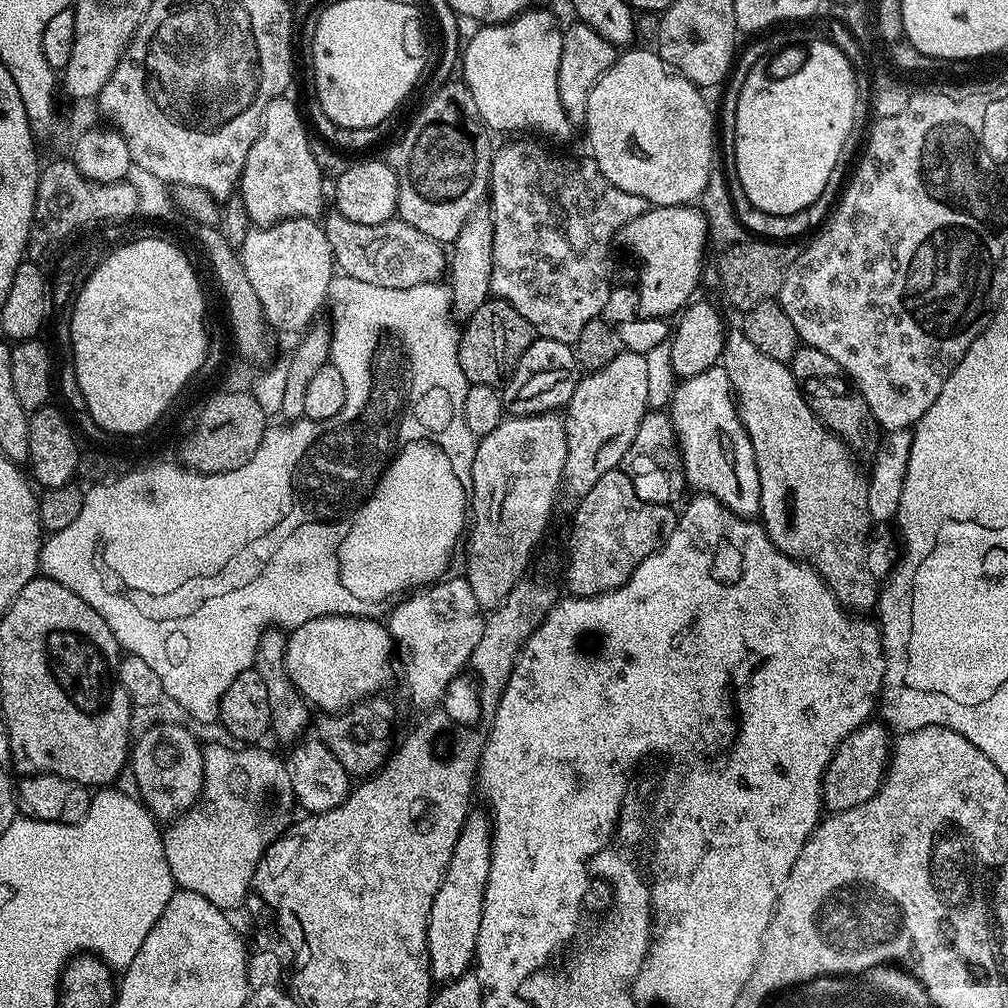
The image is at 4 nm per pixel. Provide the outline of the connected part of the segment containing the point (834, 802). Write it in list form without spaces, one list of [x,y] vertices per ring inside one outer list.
[[[869,722],[860,728],[855,728],[841,744],[836,747],[834,754],[830,758],[830,762],[824,771],[824,781],[822,782],[822,804],[829,813],[845,812],[846,810],[854,810],[854,806],[862,806],[870,798],[874,798],[874,794],[883,784],[885,775],[888,771],[888,762],[890,759],[890,735],[889,729],[880,722]]]

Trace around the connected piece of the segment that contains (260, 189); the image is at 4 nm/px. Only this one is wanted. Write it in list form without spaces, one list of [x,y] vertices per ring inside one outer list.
[[[287,95],[279,96],[266,106],[260,133],[254,146],[250,146],[246,166],[240,175],[238,195],[246,206],[249,221],[256,226],[316,218],[325,211],[326,179],[310,152],[310,132],[305,117],[301,109],[300,112],[296,109],[295,102],[288,99]]]

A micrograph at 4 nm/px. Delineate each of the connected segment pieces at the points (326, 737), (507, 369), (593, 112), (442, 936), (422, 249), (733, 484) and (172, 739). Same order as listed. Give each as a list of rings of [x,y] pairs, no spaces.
[[[379,699],[360,700],[352,707],[331,714],[321,715],[321,720],[314,724],[315,735],[342,762],[349,777],[367,778],[387,765],[393,755],[392,720],[388,712],[380,708]]]
[[[489,298],[470,319],[463,321],[458,346],[458,362],[462,366],[462,374],[466,374],[469,384],[481,384],[496,388],[503,385],[511,376],[522,354],[531,346],[534,333],[530,322],[514,310],[504,300]]]
[[[636,47],[621,51],[614,66],[610,66],[610,70],[598,78],[594,90],[590,90],[590,106],[586,106],[583,127],[588,128],[591,159],[618,190],[646,198],[649,206],[691,205],[703,197],[718,160],[718,124],[713,109],[712,112],[708,109],[705,93],[669,68],[659,52]]]
[[[476,810],[469,811],[428,919],[428,957],[432,963],[432,978],[437,985],[443,986],[449,980],[456,980],[473,967],[478,930],[482,926],[486,882],[490,878],[491,857],[491,819],[485,813],[483,816]]]
[[[332,210],[323,217],[322,227],[326,238],[330,238],[335,267],[351,280],[366,282],[370,286],[409,288],[434,284],[441,279],[443,272],[445,275],[450,264],[445,245],[434,238],[426,238],[422,230],[414,230],[414,226],[399,218],[366,226],[362,222],[350,222],[350,218]]]
[[[723,366],[707,368],[702,374],[685,376],[677,383],[670,401],[672,425],[676,431],[676,443],[680,463],[684,466],[684,482],[696,494],[712,496],[736,516],[756,518],[760,514],[760,483],[758,466],[754,458],[754,446],[740,420],[737,401],[734,399],[732,383]]]
[[[156,724],[135,737],[130,748],[130,773],[136,778],[138,796],[144,807],[157,821],[171,821],[187,812],[200,797],[203,786],[202,744],[180,724]]]

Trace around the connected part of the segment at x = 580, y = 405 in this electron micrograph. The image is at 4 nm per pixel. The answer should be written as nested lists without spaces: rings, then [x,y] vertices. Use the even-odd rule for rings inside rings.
[[[622,350],[614,362],[606,362],[606,366],[581,375],[563,417],[566,436],[562,481],[564,496],[568,495],[572,502],[583,500],[586,494],[590,494],[590,486],[594,486],[602,474],[623,465],[626,450],[630,450],[630,442],[634,442],[634,434],[638,434],[638,422],[642,422],[647,411],[646,360],[643,352]]]

